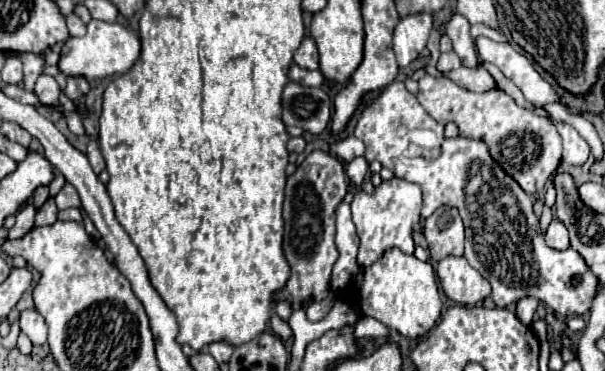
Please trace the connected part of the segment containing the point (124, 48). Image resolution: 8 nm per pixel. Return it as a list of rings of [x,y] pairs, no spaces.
[[[90,21],[88,33],[84,37],[70,37],[60,51],[58,69],[66,77],[86,77],[88,81],[104,79],[114,73],[126,73],[140,53],[140,39],[134,31],[120,23],[104,23],[104,21]]]

